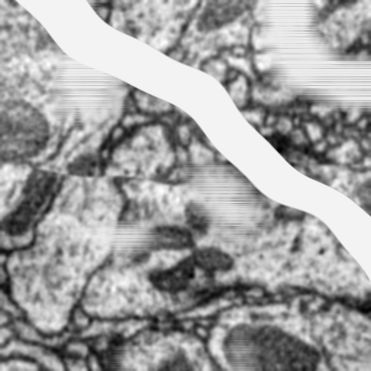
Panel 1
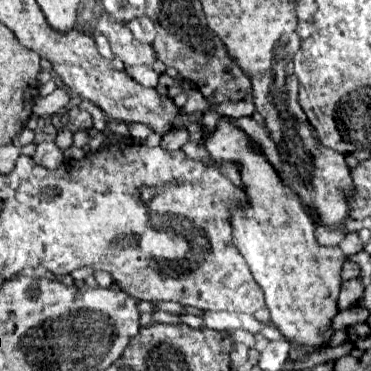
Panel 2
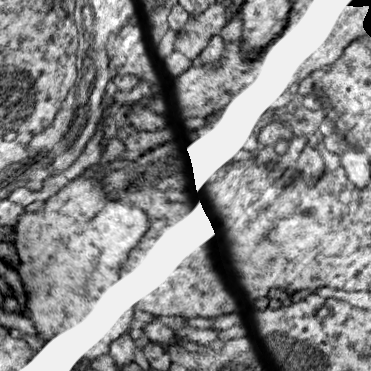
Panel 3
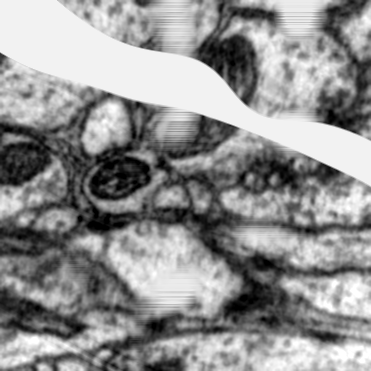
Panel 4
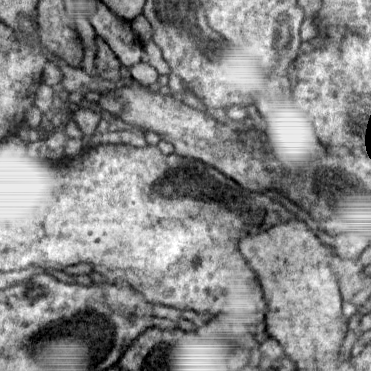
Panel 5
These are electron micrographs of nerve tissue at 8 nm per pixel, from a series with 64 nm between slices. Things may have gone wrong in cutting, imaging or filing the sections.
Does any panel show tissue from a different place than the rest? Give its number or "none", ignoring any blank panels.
4

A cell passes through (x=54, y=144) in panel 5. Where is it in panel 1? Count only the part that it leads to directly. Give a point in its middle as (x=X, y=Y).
(x=347, y=153)

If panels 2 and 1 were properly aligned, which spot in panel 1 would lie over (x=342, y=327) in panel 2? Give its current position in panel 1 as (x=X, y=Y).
(x=6, y=330)

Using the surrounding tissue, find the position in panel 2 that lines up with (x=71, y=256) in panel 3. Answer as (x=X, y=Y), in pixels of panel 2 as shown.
(x=296, y=285)

